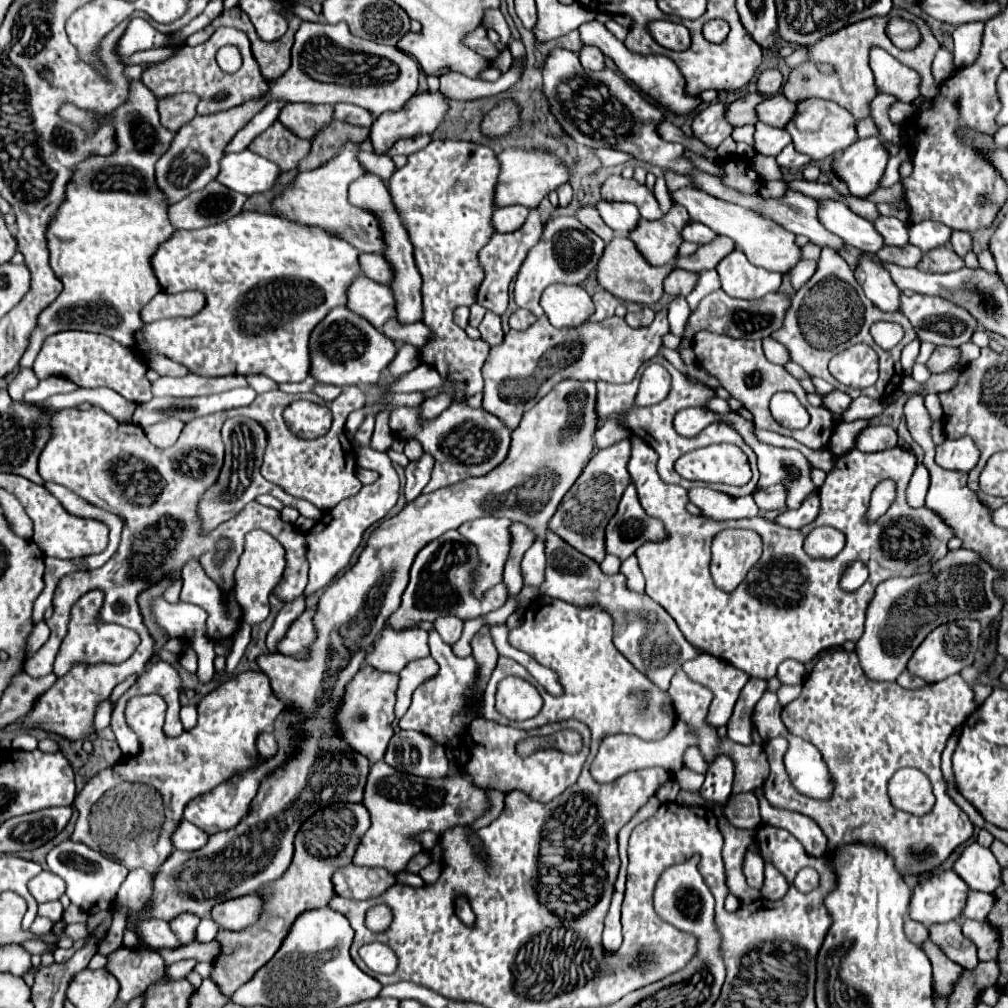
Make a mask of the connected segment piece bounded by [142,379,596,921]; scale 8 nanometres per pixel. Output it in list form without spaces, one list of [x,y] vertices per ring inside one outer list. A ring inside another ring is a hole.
[[[562,379],[554,385],[534,409],[524,413],[520,425],[512,431],[510,451],[502,465],[484,477],[470,477],[430,495],[422,493],[416,501],[406,503],[398,515],[384,519],[382,525],[372,531],[358,561],[342,577],[332,581],[318,601],[318,637],[308,661],[298,661],[282,653],[268,653],[256,659],[258,667],[270,677],[278,697],[308,717],[302,723],[304,735],[298,751],[276,775],[260,785],[250,813],[236,827],[210,835],[208,843],[198,851],[172,851],[158,871],[150,909],[142,915],[172,921],[174,915],[188,911],[204,917],[224,899],[256,893],[264,883],[282,877],[288,869],[294,851],[294,833],[306,817],[338,801],[362,801],[370,761],[338,741],[332,715],[340,703],[346,681],[362,667],[386,619],[398,609],[416,553],[442,533],[458,529],[462,523],[482,515],[526,523],[544,537],[552,513],[582,473],[594,449],[594,397],[596,385],[592,381]]]

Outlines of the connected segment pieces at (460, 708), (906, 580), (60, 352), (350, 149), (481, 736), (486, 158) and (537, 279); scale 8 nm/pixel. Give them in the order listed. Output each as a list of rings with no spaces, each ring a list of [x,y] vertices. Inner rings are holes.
[[[428,631],[428,645],[432,651],[432,657],[440,663],[440,671],[434,679],[428,679],[424,685],[420,685],[414,693],[412,693],[412,703],[406,711],[406,715],[398,721],[398,725],[402,729],[414,729],[420,733],[426,733],[428,737],[434,737],[434,741],[438,743],[448,743],[450,739],[462,735],[468,727],[468,717],[470,713],[466,711],[466,705],[462,705],[462,697],[470,697],[472,689],[474,689],[474,659],[466,657],[466,659],[458,659],[450,645],[444,643],[436,631]]]
[[[956,549],[948,551],[946,557],[942,557],[940,561],[934,561],[930,571],[926,573],[916,573],[912,577],[894,577],[878,585],[876,595],[866,611],[864,635],[856,643],[856,653],[860,657],[864,673],[874,681],[896,681],[896,677],[906,669],[906,663],[912,657],[914,649],[926,639],[926,635],[934,627],[946,621],[966,619],[966,617],[978,621],[994,621],[1002,609],[1002,599],[994,593],[994,579],[998,575],[1000,573],[990,565],[986,565],[976,553],[968,549]]]
[[[62,331],[58,335],[50,335],[34,361],[34,373],[38,377],[66,375],[80,387],[108,387],[138,404],[152,399],[151,383],[146,371],[148,365],[132,349],[118,345],[118,341],[106,335],[86,331]]]
[[[352,141],[344,143],[340,153],[326,161],[324,165],[310,169],[310,171],[300,171],[294,181],[272,199],[272,207],[276,215],[296,221],[298,225],[308,225],[308,227],[320,227],[328,231],[330,235],[342,237],[348,241],[352,247],[356,247],[362,253],[382,253],[382,233],[378,229],[378,221],[374,221],[372,213],[366,213],[364,209],[358,209],[348,203],[348,183],[354,181],[354,177],[360,177],[364,169],[356,161],[356,153],[360,147]]]
[[[480,717],[480,719],[476,719],[476,721],[470,723],[470,727],[468,727],[466,735],[464,735],[464,743],[470,749],[470,761],[468,761],[468,765],[462,771],[470,773],[472,779],[474,779],[474,783],[480,789],[484,789],[486,785],[494,785],[502,793],[512,791],[512,789],[520,789],[528,797],[532,797],[534,801],[548,803],[554,797],[558,797],[564,789],[568,789],[570,785],[574,785],[578,781],[578,777],[582,773],[582,767],[584,767],[584,761],[586,761],[586,757],[590,753],[590,729],[582,721],[564,719],[564,721],[558,721],[558,723],[544,725],[540,729],[522,731],[522,729],[504,727],[504,725],[498,725],[498,723],[488,723],[488,721],[484,721],[484,717]],[[566,727],[572,727],[572,729],[576,729],[576,731],[582,733],[584,747],[582,747],[580,753],[566,755],[562,751],[548,749],[548,751],[536,751],[530,757],[516,755],[516,743],[522,737],[528,737],[528,735],[550,735],[550,733],[566,729]]]
[[[436,139],[426,145],[426,149],[412,153],[402,169],[396,169],[388,179],[388,193],[392,203],[406,223],[410,241],[414,245],[414,261],[422,273],[422,323],[430,329],[430,339],[426,345],[418,347],[418,359],[422,365],[434,367],[446,381],[442,387],[424,391],[424,397],[436,397],[448,393],[456,401],[456,385],[464,385],[464,399],[482,393],[482,367],[490,353],[490,345],[484,339],[468,339],[464,329],[452,321],[452,311],[460,305],[472,305],[478,285],[482,281],[482,269],[478,265],[478,251],[488,243],[494,229],[490,223],[494,211],[494,185],[498,175],[498,159],[492,149],[474,145],[468,141]]]
[[[554,217],[544,223],[544,231],[540,241],[528,251],[528,257],[524,259],[516,283],[514,283],[514,301],[518,307],[528,309],[536,317],[544,314],[540,306],[542,291],[552,283],[582,283],[588,273],[596,267],[600,255],[604,249],[604,241],[586,229],[576,217]]]

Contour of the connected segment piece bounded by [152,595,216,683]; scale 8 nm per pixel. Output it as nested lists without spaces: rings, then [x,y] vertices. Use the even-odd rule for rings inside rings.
[[[162,595],[152,599],[152,613],[170,637],[184,637],[190,641],[190,647],[198,653],[198,679],[202,683],[214,677],[214,645],[206,637],[206,619],[208,613],[190,603],[168,603]]]

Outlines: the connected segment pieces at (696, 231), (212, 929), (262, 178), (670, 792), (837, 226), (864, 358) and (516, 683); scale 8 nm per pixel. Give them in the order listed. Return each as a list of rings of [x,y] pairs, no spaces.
[[[694,221],[686,223],[684,229],[680,231],[680,235],[682,235],[684,241],[694,241],[694,243],[700,243],[700,245],[708,243],[708,241],[712,241],[716,237],[716,233],[712,229],[708,229],[702,223],[694,223]]]
[[[204,917],[204,919],[200,921],[198,929],[196,929],[196,941],[200,941],[200,943],[208,943],[208,941],[212,941],[212,939],[216,937],[218,929],[220,929],[220,927],[218,927],[210,917]]]
[[[246,149],[240,153],[226,153],[220,159],[216,181],[238,193],[252,195],[270,189],[278,173],[280,169],[272,161],[266,161],[264,157]]]
[[[674,779],[662,783],[662,785],[658,787],[658,791],[656,791],[656,799],[658,799],[660,803],[670,803],[670,801],[676,799],[676,795],[678,795],[678,783],[676,783]]]
[[[818,199],[818,221],[830,233],[838,235],[848,247],[876,253],[884,245],[872,223],[850,211],[850,207],[842,201]]]
[[[854,345],[832,357],[830,373],[848,387],[866,389],[878,379],[878,355],[868,345]]]
[[[506,677],[498,683],[496,709],[510,721],[524,721],[540,713],[542,697],[532,683],[520,677]]]

